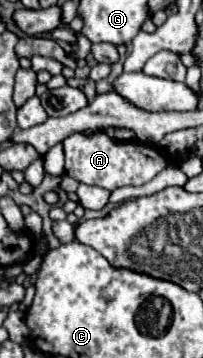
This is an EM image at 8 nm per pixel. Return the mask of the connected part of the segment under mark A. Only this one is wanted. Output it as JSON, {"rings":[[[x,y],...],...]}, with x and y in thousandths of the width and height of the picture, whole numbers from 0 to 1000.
{"rings":[[[473,366],[453,377],[335,377],[305,394],[305,411],[325,439],[325,483],[345,494],[424,517],[512,522],[532,534],[562,534],[611,517],[709,517],[828,466],[828,444],[798,433],[798,416],[680,394],[562,394],[502,366]]]}

